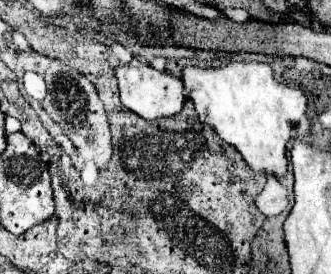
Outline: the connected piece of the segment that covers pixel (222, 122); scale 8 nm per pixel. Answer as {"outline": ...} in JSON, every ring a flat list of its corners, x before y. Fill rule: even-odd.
{"outline":[[229,62,219,68,185,66,181,72,187,98,193,100,197,116,209,124,223,142,235,146,255,172,283,176,287,172,287,140,309,132,307,96,301,88,279,84,265,62]]}

